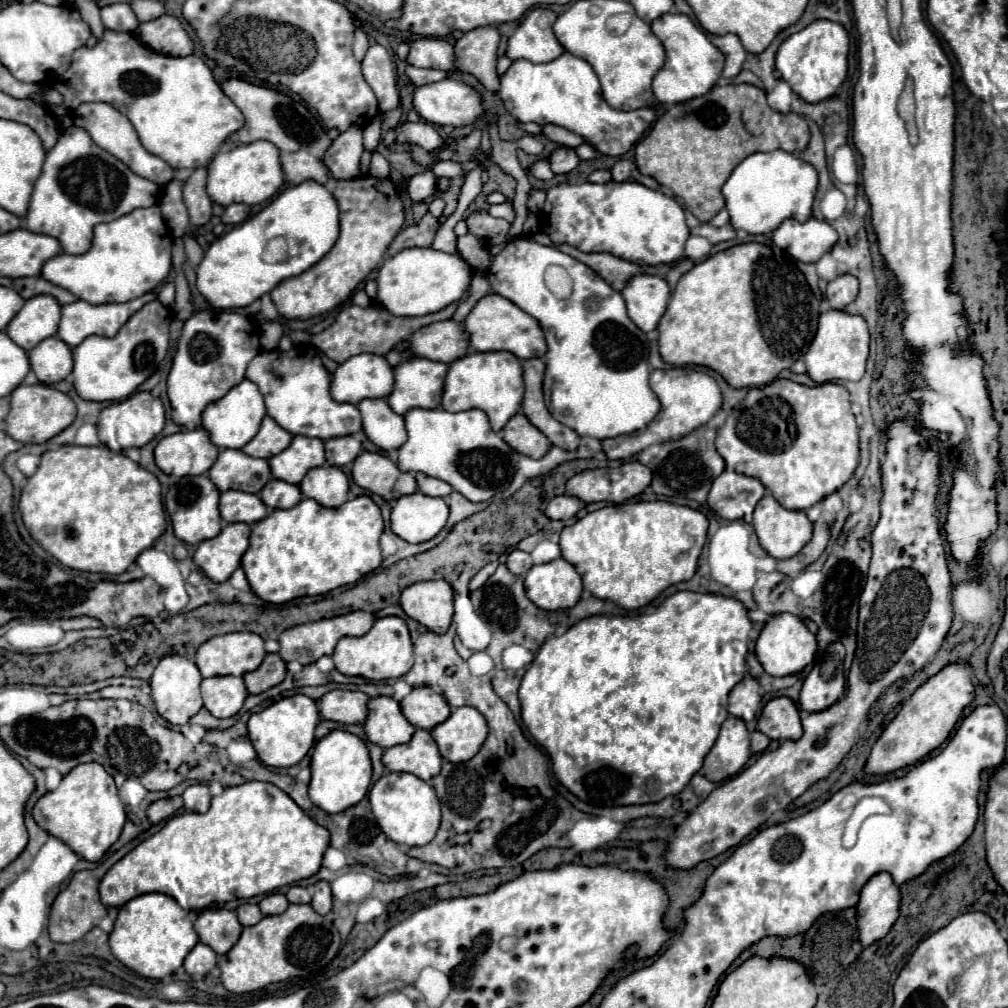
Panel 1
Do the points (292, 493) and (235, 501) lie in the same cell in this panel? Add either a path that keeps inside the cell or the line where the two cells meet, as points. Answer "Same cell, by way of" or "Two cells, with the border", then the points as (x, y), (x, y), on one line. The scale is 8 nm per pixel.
Two cells, with the border (259, 495), (260, 498), (264, 501), (264, 504), (266, 504), (266, 506), (268, 506), (270, 510)

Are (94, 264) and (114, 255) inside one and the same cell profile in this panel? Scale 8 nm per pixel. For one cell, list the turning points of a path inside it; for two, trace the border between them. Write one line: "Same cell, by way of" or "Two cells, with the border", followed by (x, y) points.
Same cell, by way of (104, 260)

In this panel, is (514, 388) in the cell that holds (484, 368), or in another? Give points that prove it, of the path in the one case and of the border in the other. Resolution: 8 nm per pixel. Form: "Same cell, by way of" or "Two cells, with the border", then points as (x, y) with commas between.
Same cell, by way of (514, 380)

